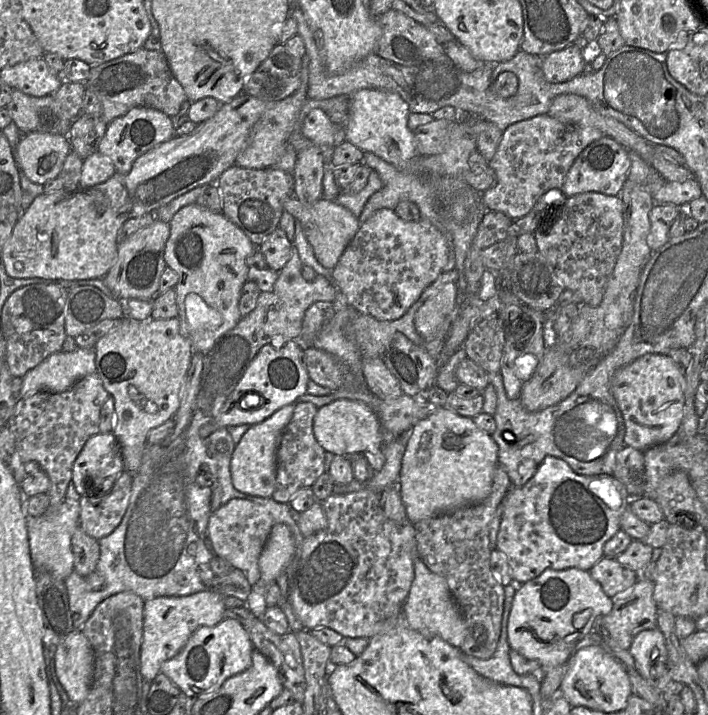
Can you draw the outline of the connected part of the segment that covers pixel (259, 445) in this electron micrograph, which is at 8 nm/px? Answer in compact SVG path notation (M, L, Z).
M294 404L286 405L264 421L251 425L235 446L230 464L235 489L252 496L263 498L272 496L276 484L277 448L284 430L293 416L294 406Z

